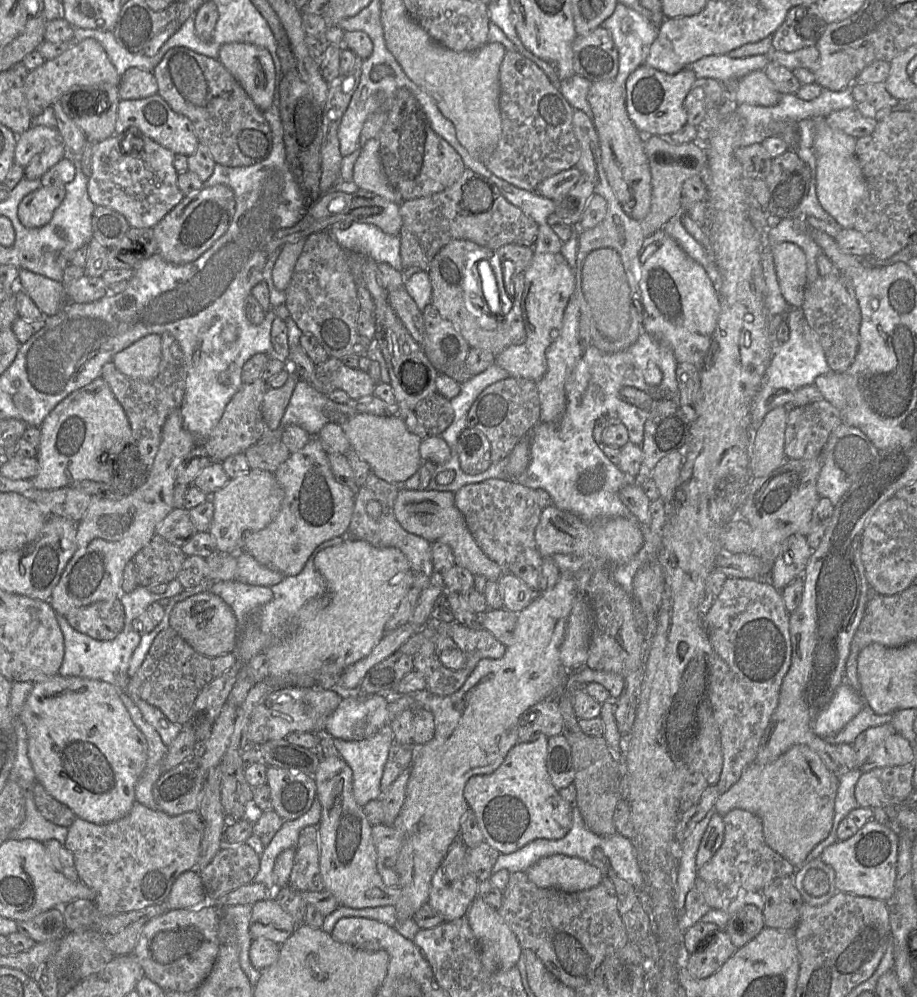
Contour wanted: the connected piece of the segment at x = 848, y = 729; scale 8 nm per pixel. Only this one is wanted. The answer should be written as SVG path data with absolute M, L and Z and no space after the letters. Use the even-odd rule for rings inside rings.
M868 705L851 719L846 726L832 737L822 737L835 745L842 743L852 744L856 737L871 727L890 724L892 714L878 715Z

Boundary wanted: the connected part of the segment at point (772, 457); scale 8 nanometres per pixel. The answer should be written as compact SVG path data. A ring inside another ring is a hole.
M779 406L768 412L760 426L752 432L751 471L754 477L766 476L786 460L785 441L789 406Z

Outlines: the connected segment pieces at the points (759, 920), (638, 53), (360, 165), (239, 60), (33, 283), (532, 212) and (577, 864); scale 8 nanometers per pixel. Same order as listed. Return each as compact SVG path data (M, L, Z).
M749 904L742 907L728 920L725 931L737 949L745 946L765 927L762 910Z
M618 2L612 15L602 23L601 27L608 30L618 50L618 73L614 81L625 87L629 75L644 64L650 47L657 37L659 25L652 23L634 9Z
M378 138L369 139L362 147L354 165L353 181L359 189L375 193L388 201L398 204L404 201L385 174Z
M228 43L219 50L219 62L239 82L261 112L270 108L275 89L275 66L270 52L250 43Z
M20 269L18 288L29 295L44 317L57 314L68 303L66 287L62 282L26 269Z
M492 174L490 179L498 186L508 202L521 209L538 225L547 223L548 216L555 212L554 201L540 196L534 191L519 188L495 174Z
M562 854L544 857L525 873L541 888L556 888L575 893L598 886L603 873L595 866L577 857Z

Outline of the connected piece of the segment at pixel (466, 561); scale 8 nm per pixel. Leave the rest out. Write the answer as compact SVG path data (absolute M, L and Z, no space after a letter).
M401 487L394 504L394 514L407 532L421 536L431 543L440 541L449 545L454 553L455 564L468 569L472 574L498 581L505 572L496 561L484 553L473 538L462 513L455 505L455 493L428 489L408 490Z

